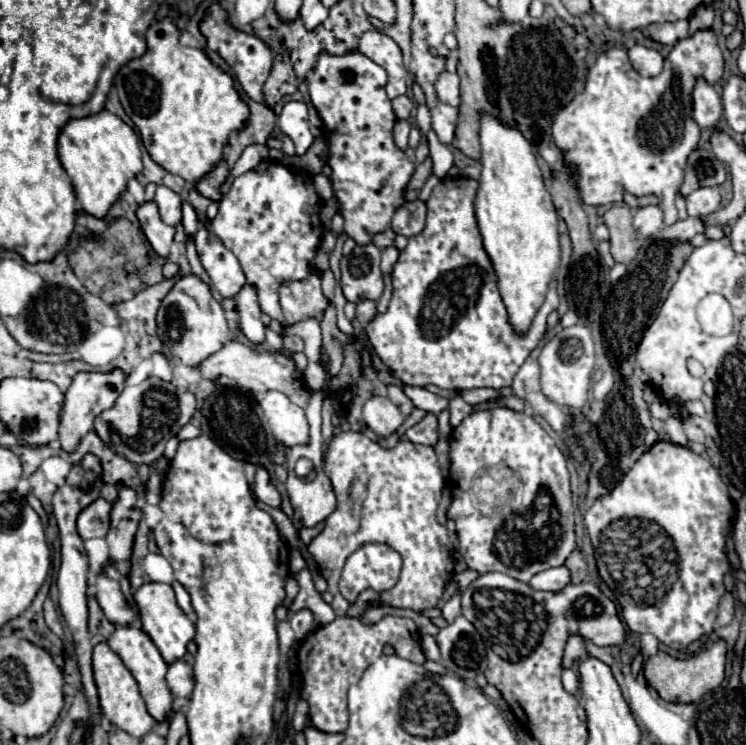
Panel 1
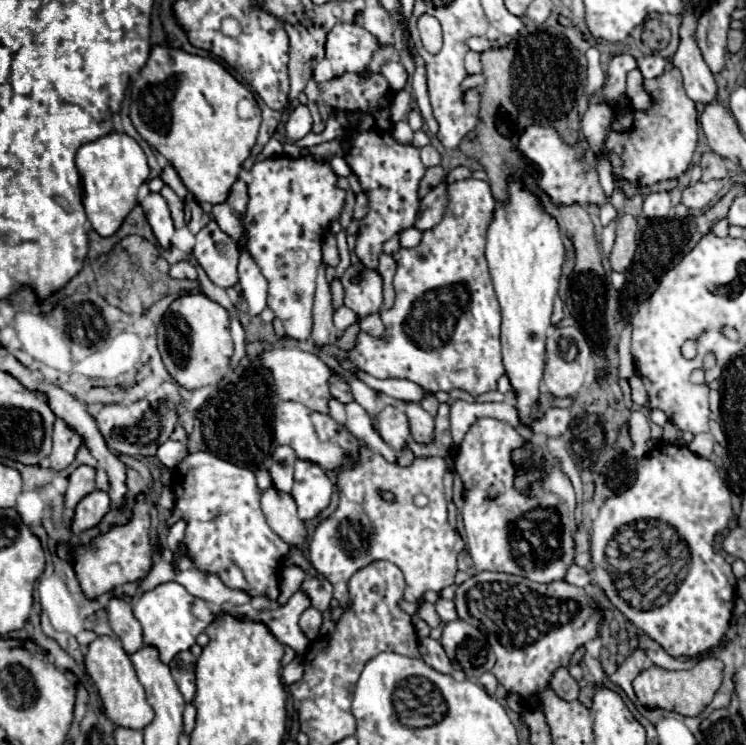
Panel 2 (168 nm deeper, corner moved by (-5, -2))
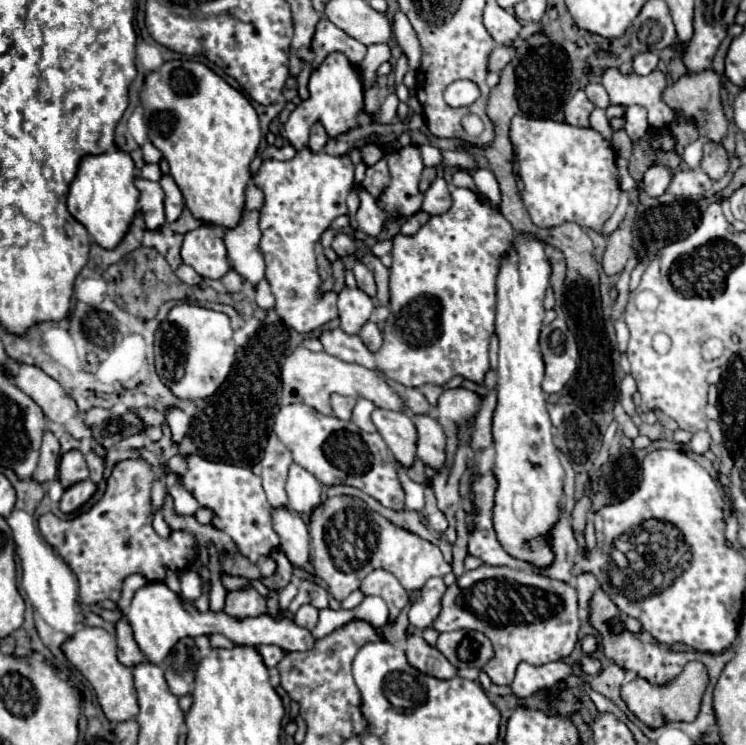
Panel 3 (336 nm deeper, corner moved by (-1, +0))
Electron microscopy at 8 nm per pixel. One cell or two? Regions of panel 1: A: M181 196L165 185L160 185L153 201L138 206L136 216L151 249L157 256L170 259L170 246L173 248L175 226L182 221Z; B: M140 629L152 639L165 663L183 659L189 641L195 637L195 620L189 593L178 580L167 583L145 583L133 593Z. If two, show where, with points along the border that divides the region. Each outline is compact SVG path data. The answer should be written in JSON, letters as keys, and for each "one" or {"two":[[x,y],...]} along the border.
{"A":{"two":[[153,199],[159,216],[167,224],[174,226]]},"B":{"two":[[171,584],[177,604],[186,613],[193,615]]}}

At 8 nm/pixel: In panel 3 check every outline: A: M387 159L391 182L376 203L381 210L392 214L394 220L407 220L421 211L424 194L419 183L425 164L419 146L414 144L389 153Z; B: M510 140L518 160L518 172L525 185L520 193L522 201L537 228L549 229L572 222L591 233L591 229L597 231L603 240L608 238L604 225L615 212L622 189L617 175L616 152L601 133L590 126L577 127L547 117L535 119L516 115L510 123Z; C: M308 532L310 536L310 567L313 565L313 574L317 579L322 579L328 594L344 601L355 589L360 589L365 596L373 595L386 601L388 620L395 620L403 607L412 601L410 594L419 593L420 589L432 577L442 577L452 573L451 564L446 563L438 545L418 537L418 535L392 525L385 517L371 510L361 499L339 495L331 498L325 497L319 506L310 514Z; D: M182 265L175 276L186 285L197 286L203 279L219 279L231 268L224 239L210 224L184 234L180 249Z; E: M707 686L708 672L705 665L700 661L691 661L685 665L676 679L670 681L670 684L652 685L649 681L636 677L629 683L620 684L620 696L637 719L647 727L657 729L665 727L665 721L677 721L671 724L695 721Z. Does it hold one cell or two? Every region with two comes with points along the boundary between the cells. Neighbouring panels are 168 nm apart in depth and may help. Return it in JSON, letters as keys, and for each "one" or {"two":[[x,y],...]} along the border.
{"A":"one","B":"one","C":{"two":[[360,588],[361,582],[374,569],[381,568],[390,572],[409,594]]},"D":{"two":[[182,264],[188,264],[204,277]]},"E":"one"}

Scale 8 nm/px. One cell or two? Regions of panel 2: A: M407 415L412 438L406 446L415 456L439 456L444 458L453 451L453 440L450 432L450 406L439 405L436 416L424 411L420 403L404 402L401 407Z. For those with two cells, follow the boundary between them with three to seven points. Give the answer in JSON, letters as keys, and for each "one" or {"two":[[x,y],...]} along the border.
{"A":{"two":[[434,416],[433,429],[429,440],[419,442],[411,438]]}}

